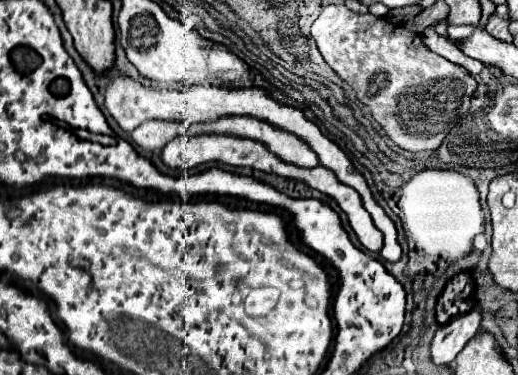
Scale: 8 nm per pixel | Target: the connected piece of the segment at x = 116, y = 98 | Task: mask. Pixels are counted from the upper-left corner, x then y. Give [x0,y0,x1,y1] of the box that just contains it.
[105,77,401,263]

